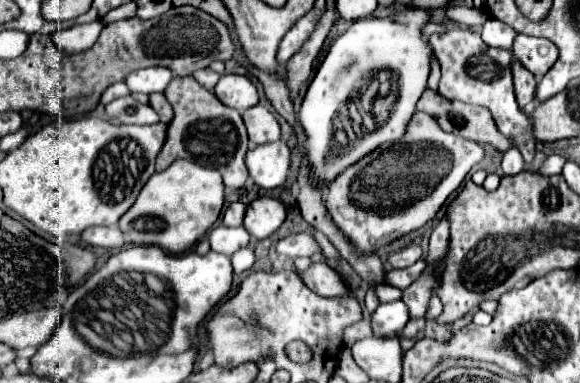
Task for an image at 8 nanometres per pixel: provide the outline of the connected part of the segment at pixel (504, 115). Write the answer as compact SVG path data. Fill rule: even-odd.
M452 28L442 34L432 34L430 44L440 60L442 66L442 78L438 84L438 92L448 100L460 100L466 104L486 106L494 120L498 130L512 138L516 148L522 152L526 166L534 162L536 154L536 140L530 136L530 120L520 110L516 98L514 98L514 86L512 86L512 72L510 72L510 60L512 54L508 50L490 48L482 42L480 34L470 28Z

